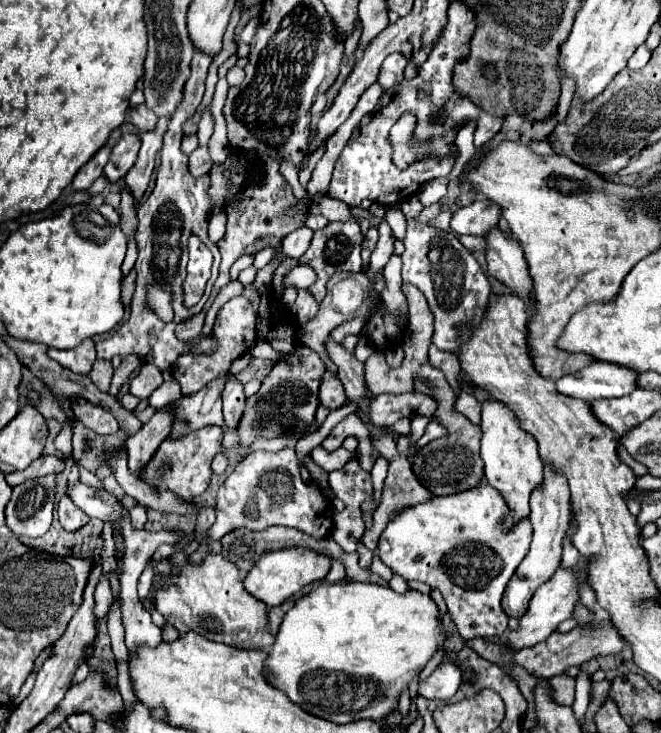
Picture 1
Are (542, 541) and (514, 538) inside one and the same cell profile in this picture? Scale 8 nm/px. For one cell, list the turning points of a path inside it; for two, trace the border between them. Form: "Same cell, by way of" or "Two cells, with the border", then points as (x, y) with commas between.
Two cells, with the border (504, 592), (507, 583), (510, 582), (517, 567), (523, 562), (525, 555), (527, 555), (530, 549), (533, 526), (529, 516)

